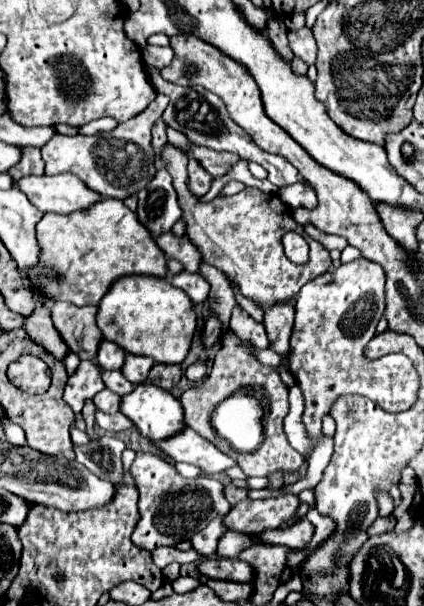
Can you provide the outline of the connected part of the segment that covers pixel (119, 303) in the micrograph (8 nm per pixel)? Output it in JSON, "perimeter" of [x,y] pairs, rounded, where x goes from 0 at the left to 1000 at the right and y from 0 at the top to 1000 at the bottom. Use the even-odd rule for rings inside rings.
{"perimeter":[[[281,457],[233,500],[229,536],[248,559],[314,586],[342,586],[370,599],[432,599],[465,536],[455,497],[394,457]]]}

